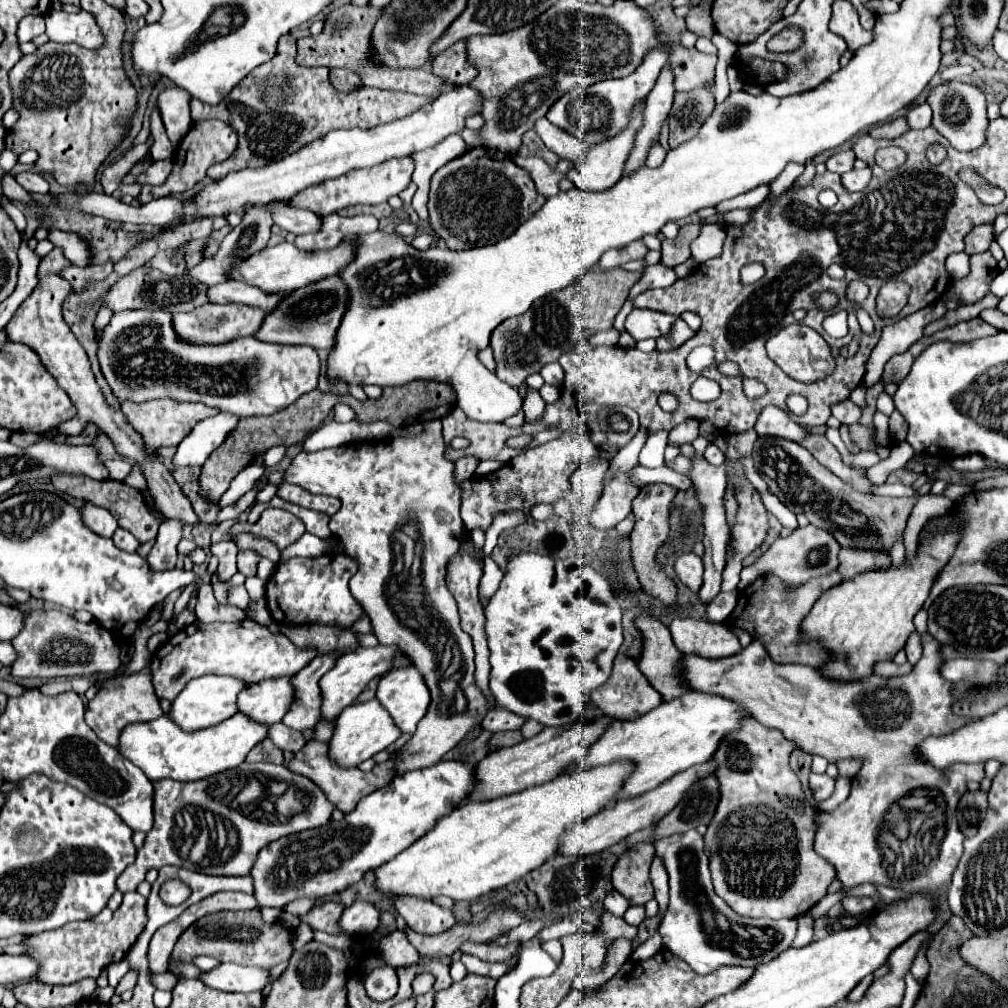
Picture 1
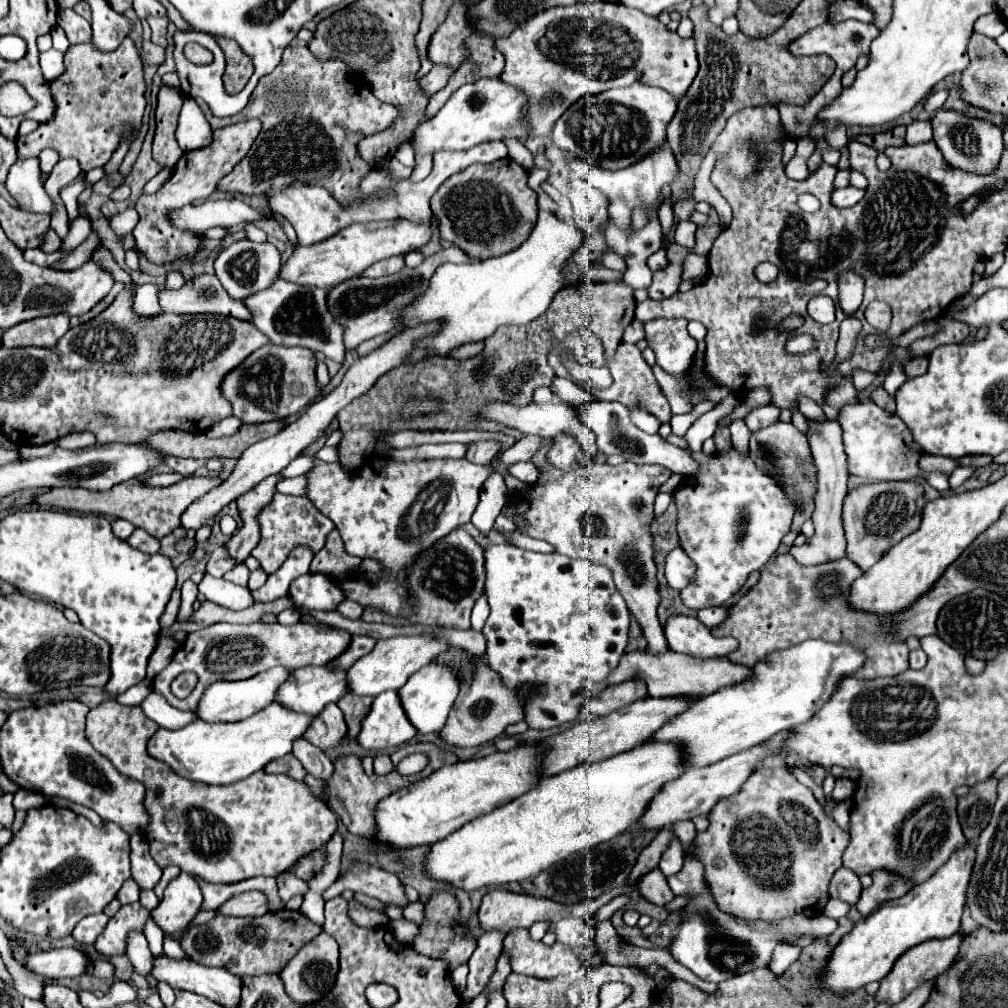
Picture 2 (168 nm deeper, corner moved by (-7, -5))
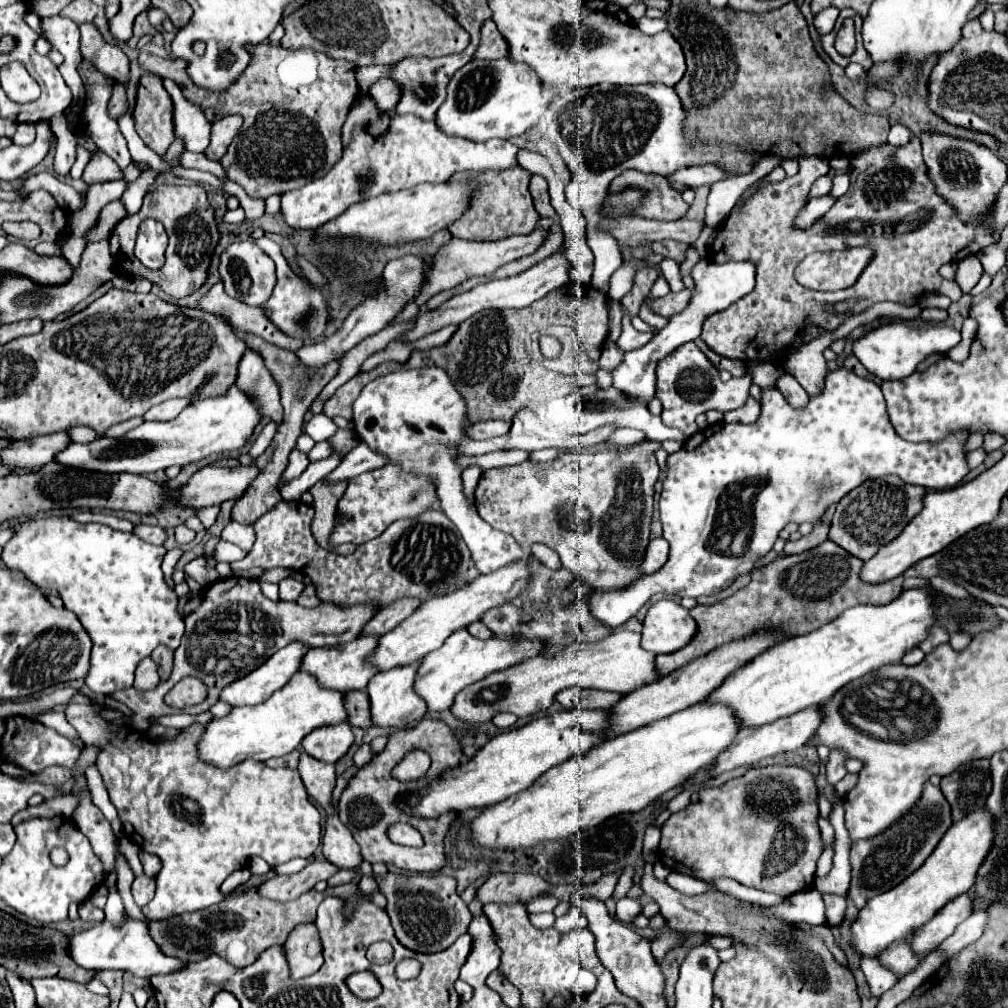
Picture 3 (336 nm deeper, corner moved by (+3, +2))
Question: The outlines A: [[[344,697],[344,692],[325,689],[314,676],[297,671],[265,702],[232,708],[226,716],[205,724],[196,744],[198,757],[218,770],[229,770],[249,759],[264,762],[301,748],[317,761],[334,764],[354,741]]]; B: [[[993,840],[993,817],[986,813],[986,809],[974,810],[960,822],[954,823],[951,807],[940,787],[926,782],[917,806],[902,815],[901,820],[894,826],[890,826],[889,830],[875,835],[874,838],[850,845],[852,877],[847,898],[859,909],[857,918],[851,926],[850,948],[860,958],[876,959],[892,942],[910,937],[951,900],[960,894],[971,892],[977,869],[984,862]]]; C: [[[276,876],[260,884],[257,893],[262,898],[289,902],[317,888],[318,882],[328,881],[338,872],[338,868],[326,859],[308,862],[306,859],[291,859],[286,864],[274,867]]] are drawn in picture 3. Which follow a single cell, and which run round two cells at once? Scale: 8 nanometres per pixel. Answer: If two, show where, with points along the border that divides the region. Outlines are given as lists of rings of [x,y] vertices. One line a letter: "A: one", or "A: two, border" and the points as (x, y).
A: two, border (346, 720), (313, 728), (300, 741), (301, 747)
B: two, border (954, 823), (944, 832), (924, 862), (917, 869), (899, 883), (874, 895), (859, 909)
C: two, border (308, 862), (299, 871), (291, 875), (277, 875)

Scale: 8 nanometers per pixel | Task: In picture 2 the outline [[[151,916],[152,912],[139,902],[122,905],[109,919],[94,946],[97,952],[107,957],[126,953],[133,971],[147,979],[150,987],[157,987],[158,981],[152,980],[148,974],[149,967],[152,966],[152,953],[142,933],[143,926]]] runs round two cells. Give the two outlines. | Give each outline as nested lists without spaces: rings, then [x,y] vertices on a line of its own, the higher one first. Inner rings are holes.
[[[139,902],[122,905],[97,937],[94,944],[97,952],[107,957],[126,953],[127,932],[130,930],[143,932],[143,926],[151,916],[152,912]]]
[[[130,930],[127,932],[126,955],[132,963],[133,971],[147,979],[150,987],[157,987],[158,981],[152,980],[148,974],[149,967],[152,966],[152,953],[142,931]]]

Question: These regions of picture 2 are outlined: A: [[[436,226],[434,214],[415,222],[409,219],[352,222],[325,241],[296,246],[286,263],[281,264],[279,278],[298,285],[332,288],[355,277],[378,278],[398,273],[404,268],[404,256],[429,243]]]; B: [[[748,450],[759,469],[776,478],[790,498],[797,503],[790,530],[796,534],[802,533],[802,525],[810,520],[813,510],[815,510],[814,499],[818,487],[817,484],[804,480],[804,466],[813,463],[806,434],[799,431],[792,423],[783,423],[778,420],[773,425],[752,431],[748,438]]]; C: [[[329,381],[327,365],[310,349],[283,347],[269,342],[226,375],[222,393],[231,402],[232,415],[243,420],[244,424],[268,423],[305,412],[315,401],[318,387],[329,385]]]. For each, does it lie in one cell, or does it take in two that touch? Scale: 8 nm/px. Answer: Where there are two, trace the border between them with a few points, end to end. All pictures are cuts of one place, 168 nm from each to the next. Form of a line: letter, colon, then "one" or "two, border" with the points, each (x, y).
A: two, border (403, 256), (393, 255), (388, 258), (382, 258), (368, 266), (357, 276)
B: one
C: two, border (317, 356), (315, 358), (314, 376), (318, 386)

